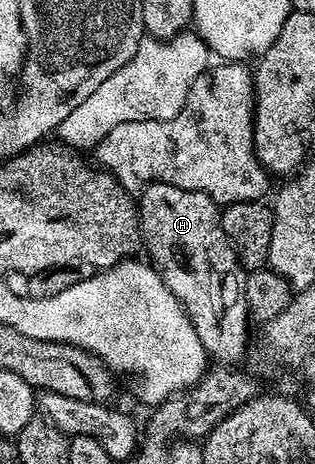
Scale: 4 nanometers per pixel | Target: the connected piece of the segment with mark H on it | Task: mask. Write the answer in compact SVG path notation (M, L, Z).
M151 183L139 195L141 237L144 250L149 250L148 258L163 277L167 289L171 289L177 295L177 300L185 306L190 321L195 325L195 333L199 333L199 341L203 341L206 352L217 361L237 361L233 359L244 360L247 355L251 316L238 288L236 291L233 287L225 287L225 283L231 282L232 279L242 278L243 268L236 251L233 250L233 244L223 233L221 212L222 208L211 197L207 197L207 193L179 189L166 183Z

